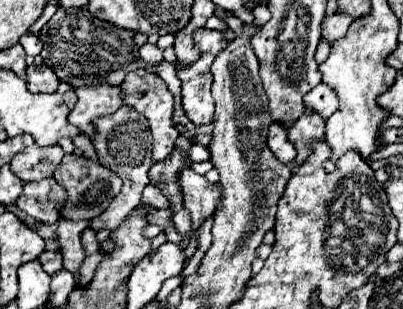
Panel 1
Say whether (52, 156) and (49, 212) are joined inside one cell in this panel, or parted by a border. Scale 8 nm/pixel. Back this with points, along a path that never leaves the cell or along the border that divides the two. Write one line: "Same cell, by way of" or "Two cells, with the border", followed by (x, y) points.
Two cells, with the border (24, 183), (43, 181), (44, 179), (49, 179), (50, 177), (53, 177)

